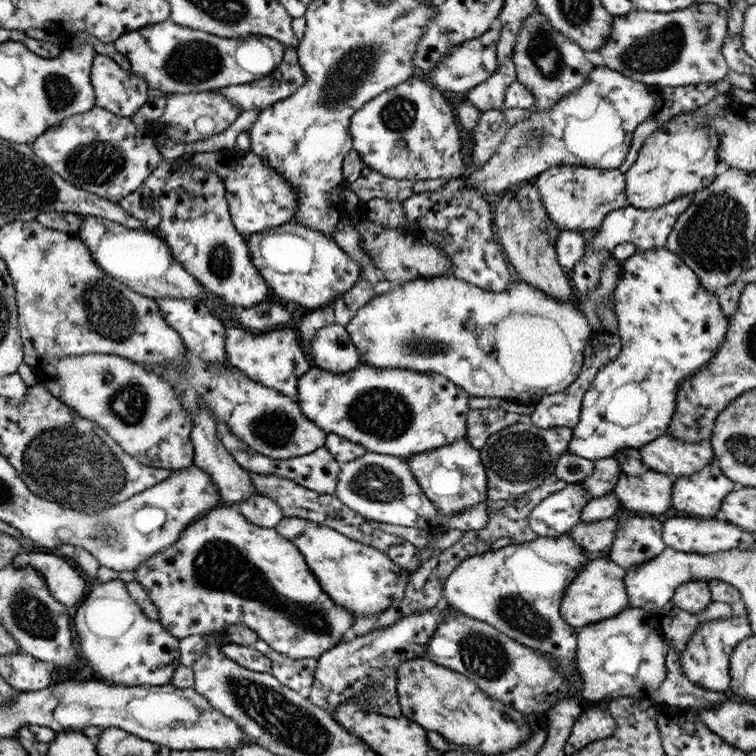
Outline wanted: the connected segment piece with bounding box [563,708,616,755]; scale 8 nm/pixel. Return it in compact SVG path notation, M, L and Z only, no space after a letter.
M587 708L575 720L567 743L563 750L565 754L573 754L579 748L595 740L607 739L613 735L616 725L613 718L603 708Z

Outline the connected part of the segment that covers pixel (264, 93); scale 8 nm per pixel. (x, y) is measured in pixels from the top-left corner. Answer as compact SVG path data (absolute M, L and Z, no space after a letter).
M287 45L283 46L276 67L265 78L211 91L225 95L231 102L237 103L242 111L256 108L259 112L278 100L291 96L303 82L305 73L297 63L296 47Z

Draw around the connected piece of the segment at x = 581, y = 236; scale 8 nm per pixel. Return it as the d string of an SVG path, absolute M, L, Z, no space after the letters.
M561 230L554 245L557 264L570 272L575 264L585 255L586 233L577 230Z

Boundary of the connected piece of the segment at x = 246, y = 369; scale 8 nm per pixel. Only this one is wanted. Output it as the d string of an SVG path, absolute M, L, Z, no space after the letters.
M225 328L225 347L231 367L241 370L246 378L258 381L259 384L271 390L277 390L293 401L295 401L295 392L297 392L297 378L312 366L308 354L299 345L295 329L273 330L267 334L262 332L260 336L257 336L243 328Z

